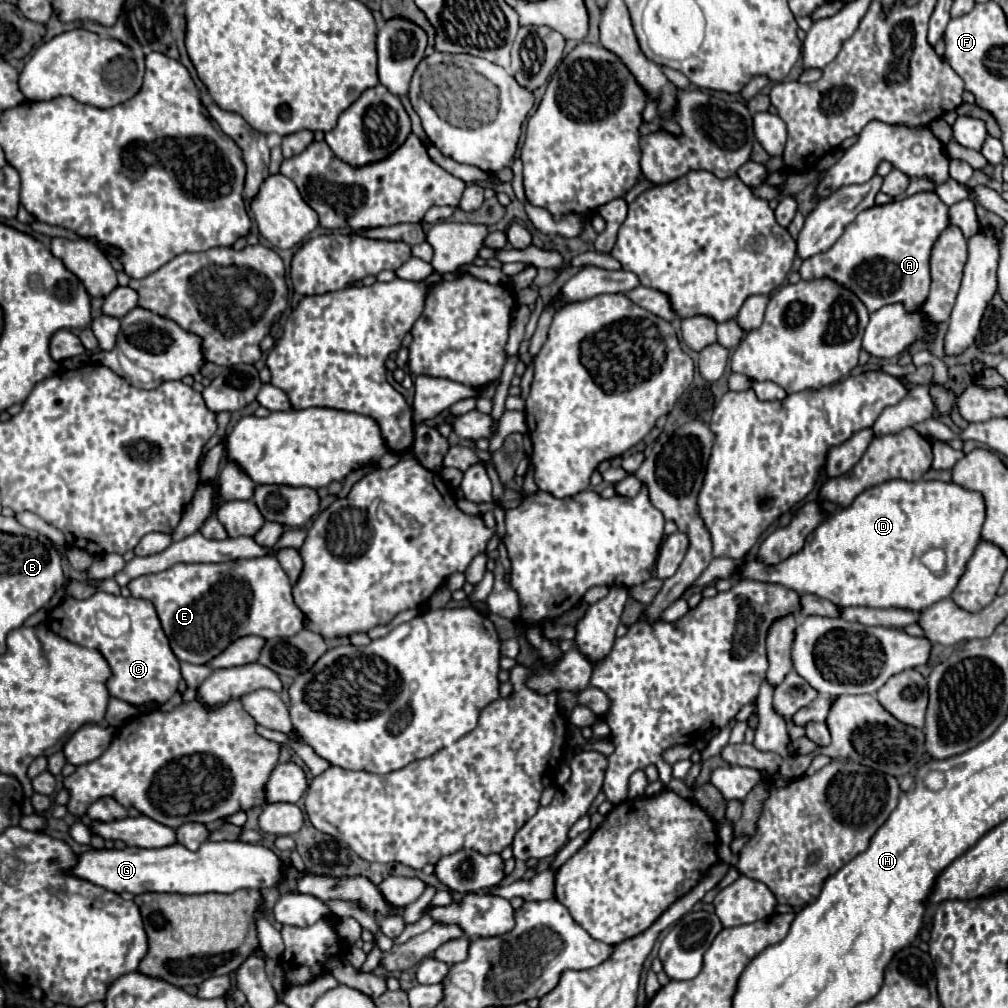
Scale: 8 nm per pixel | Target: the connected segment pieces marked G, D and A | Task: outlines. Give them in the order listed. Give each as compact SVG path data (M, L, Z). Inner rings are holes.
M204 842L198 850L188 850L182 844L164 848L124 848L124 850L88 850L78 856L74 876L90 880L112 892L236 892L240 888L270 888L280 882L282 860L262 844L248 842Z
M890 480L862 492L848 508L826 516L808 538L804 548L776 566L764 566L762 560L744 564L744 576L762 582L782 584L798 594L816 594L834 602L836 606L868 606L868 608L900 608L922 612L942 598L948 598L956 588L966 560L970 560L980 542L982 524L986 518L984 498L980 492L970 492L954 482L906 482ZM940 548L946 554L946 568L938 576L920 560L928 550Z
M920 192L904 200L894 200L884 206L872 206L856 216L852 224L846 226L844 234L836 240L836 244L810 260L804 260L800 266L802 280L818 280L828 278L836 284L852 290L868 308L868 312L876 312L882 306L900 302L906 312L916 312L920 304L926 300L930 290L930 254L932 246L940 238L942 230L948 226L948 206L934 192Z

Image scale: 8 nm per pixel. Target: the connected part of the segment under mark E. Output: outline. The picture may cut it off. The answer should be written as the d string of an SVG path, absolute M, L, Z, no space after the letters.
M274 554L222 564L174 564L166 572L140 576L128 584L134 598L150 600L178 660L208 664L242 636L288 638L302 630L302 612L292 600L292 584Z

